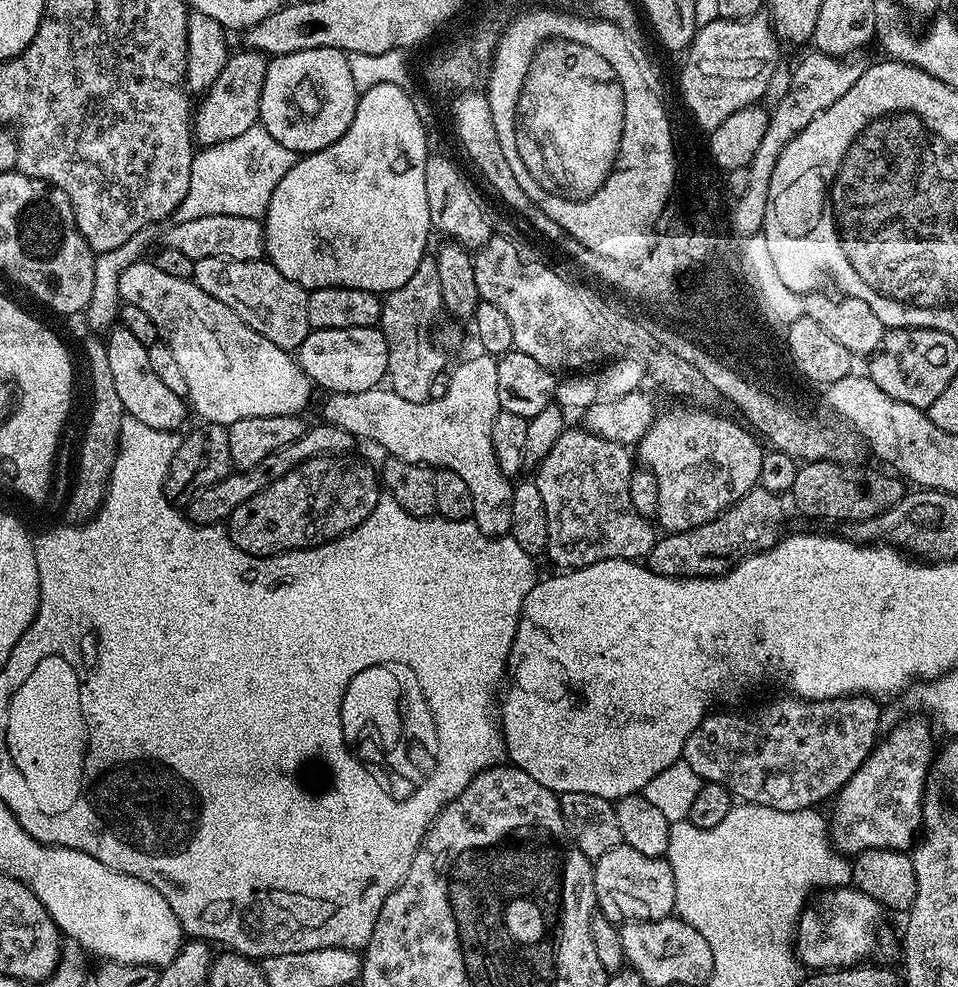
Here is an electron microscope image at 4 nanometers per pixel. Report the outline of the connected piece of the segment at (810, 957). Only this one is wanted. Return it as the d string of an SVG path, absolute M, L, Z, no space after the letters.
M845 886L829 888L813 895L800 913L796 924L794 952L801 965L808 970L835 970L855 966L872 952L876 944L876 923L882 909L857 888Z

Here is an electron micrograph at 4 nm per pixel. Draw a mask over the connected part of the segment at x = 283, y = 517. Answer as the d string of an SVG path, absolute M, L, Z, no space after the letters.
M345 454L343 456L310 458L299 464L294 470L290 470L288 474L282 474L282 478L278 478L278 482L270 482L261 492L254 494L254 498L242 502L242 506L238 506L238 510L234 510L234 514L229 516L226 521L228 537L232 539L234 546L238 546L238 550L242 550L248 556L277 556L280 552L293 552L296 548L313 548L315 544L325 544L328 540L333 540L350 530L354 530L368 517L370 510L374 510L374 506L382 498L382 484L378 479L377 469L375 467L371 468L368 464L363 464L360 460L355 460L354 457L355 455Z

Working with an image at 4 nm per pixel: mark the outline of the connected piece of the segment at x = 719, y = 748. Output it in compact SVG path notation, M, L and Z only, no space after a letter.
M863 694L839 696L833 700L784 699L788 700L772 700L762 705L753 716L713 711L692 731L690 738L686 738L682 759L688 763L690 770L694 770L694 774L700 776L701 781L721 784L737 801L745 804L797 812L813 809L822 800L835 797L877 743L880 708L876 704L879 703Z

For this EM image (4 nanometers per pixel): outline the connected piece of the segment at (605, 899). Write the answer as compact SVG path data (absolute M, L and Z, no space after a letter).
M623 842L594 861L592 885L599 911L611 918L621 916L619 919L624 922L666 920L676 907L674 876L667 859L638 854L638 850Z

